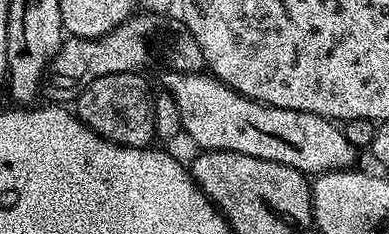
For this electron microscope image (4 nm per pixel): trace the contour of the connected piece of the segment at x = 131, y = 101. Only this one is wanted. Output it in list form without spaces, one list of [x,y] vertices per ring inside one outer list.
[[[137,72],[114,73],[95,80],[75,99],[74,113],[105,140],[116,142],[119,146],[151,146],[155,138],[155,99],[143,76]]]

